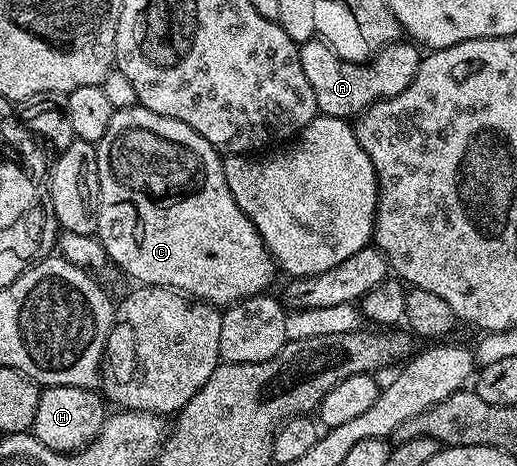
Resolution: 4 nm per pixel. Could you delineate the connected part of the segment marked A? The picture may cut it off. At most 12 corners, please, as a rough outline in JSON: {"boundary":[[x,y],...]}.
{"boundary":[[326,40],[299,44],[320,113],[355,118],[401,94],[421,59],[383,45],[366,63]]}

